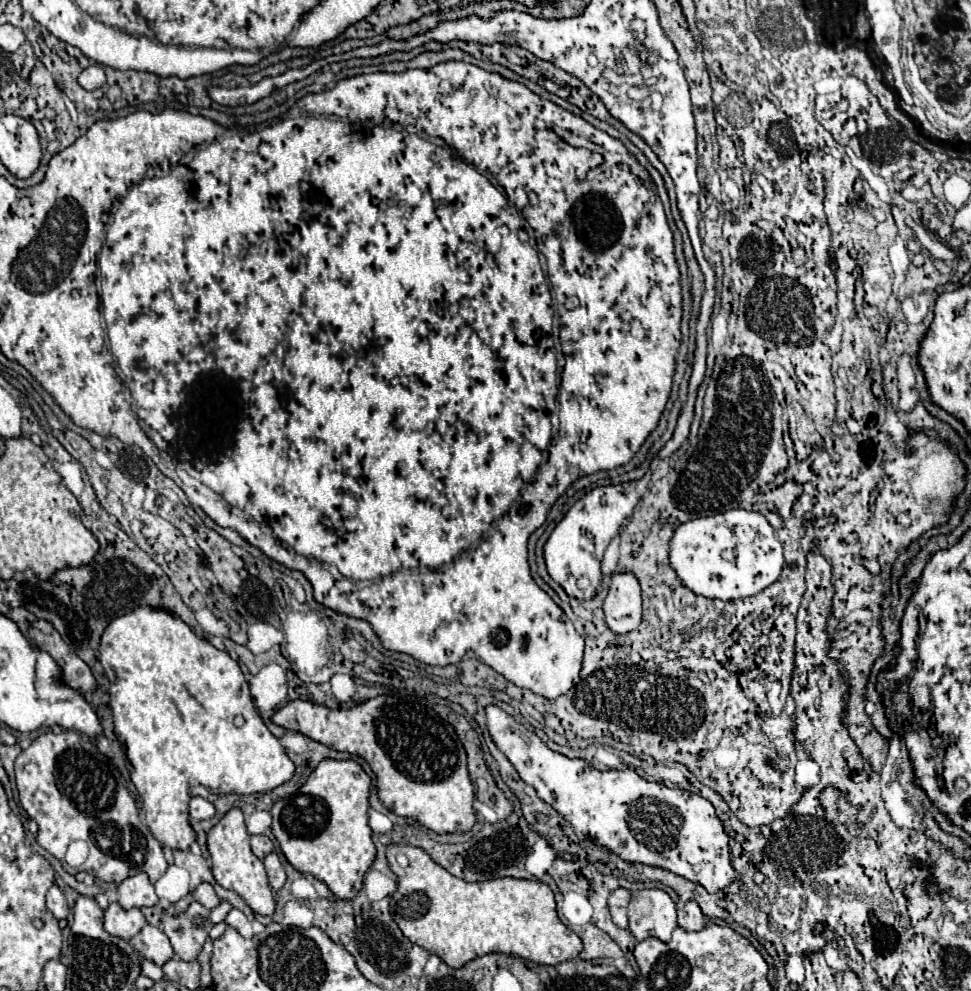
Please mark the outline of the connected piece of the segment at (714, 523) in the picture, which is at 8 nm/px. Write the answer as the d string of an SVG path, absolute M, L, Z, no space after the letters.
M728 510L680 524L670 540L670 566L678 580L698 596L738 600L762 592L782 572L782 544L770 522L750 510Z

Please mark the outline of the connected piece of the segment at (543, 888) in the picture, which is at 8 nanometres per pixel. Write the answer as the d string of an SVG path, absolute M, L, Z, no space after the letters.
M390 844L386 848L386 858L390 870L398 878L398 888L390 896L390 914L394 922L410 942L422 946L430 954L440 956L440 960L450 968L460 968L466 962L492 952L508 952L536 964L552 966L576 958L582 950L582 940L560 922L552 890L540 880L494 878L486 882L464 882L436 864L422 848L414 846Z

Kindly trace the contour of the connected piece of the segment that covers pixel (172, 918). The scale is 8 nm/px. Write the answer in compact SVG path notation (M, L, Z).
M196 900L188 906L188 910L180 914L162 914L160 922L164 934L172 942L174 952L186 962L196 960L204 940L208 938L208 932L212 930L210 910L206 910Z

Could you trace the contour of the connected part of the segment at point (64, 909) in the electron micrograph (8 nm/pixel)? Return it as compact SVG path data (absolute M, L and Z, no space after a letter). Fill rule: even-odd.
M54 884L48 894L46 894L46 906L48 910L56 916L56 918L66 918L68 916L68 902L66 902L66 896L64 892Z

